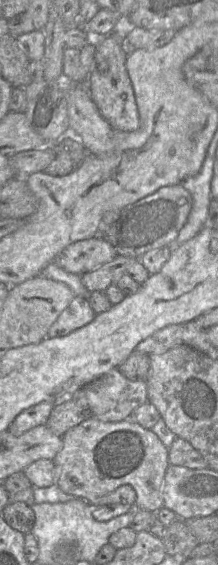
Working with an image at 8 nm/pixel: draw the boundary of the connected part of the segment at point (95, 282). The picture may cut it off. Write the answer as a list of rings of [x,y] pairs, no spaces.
[[[116,256],[113,260],[82,275],[82,283],[86,290],[91,293],[105,291],[106,288],[126,273],[127,268],[136,258]]]

